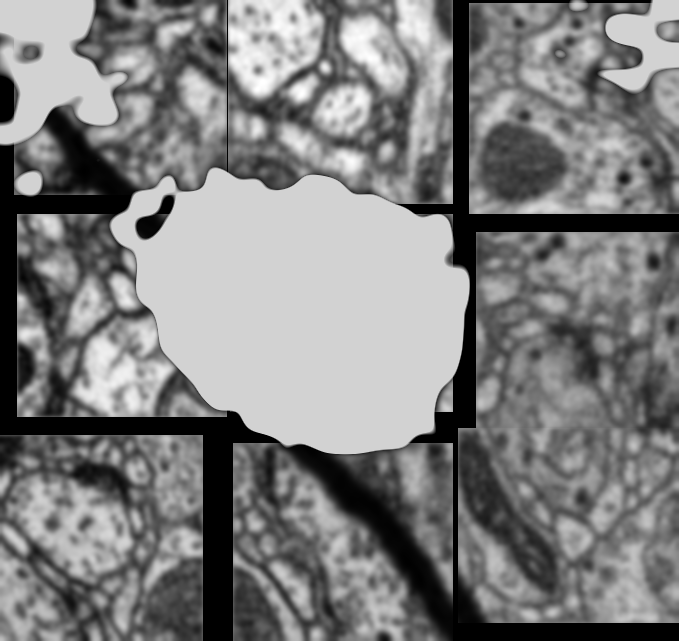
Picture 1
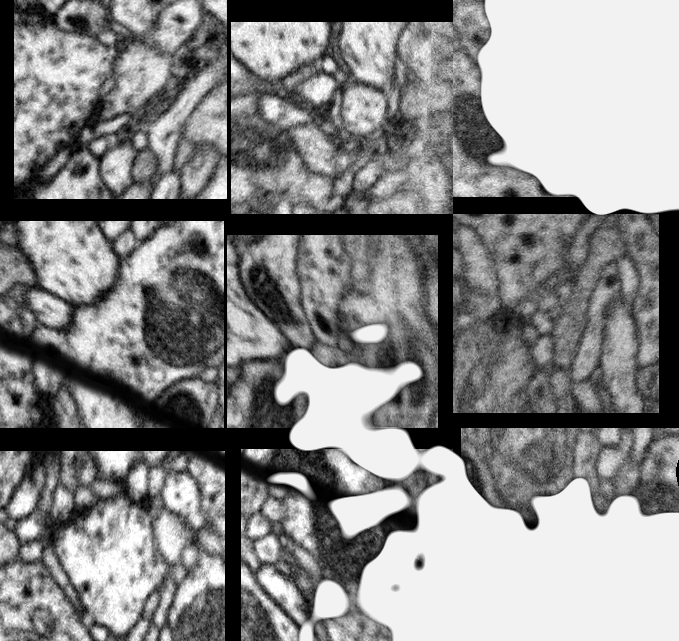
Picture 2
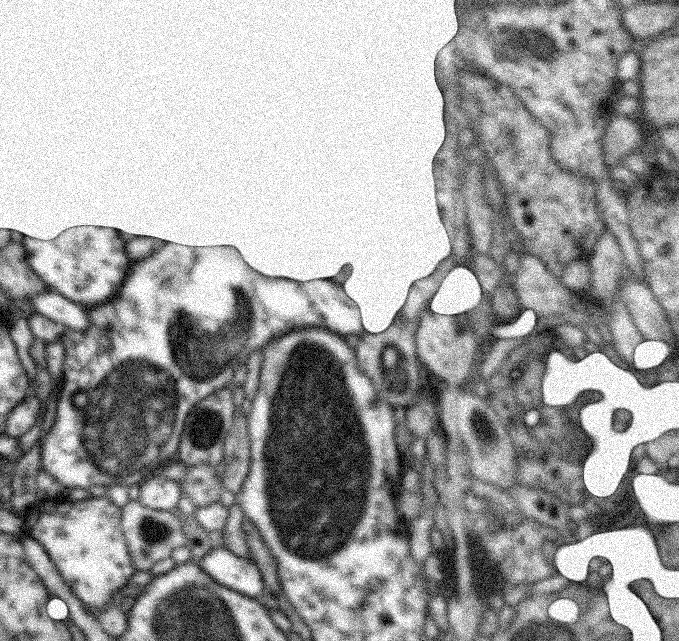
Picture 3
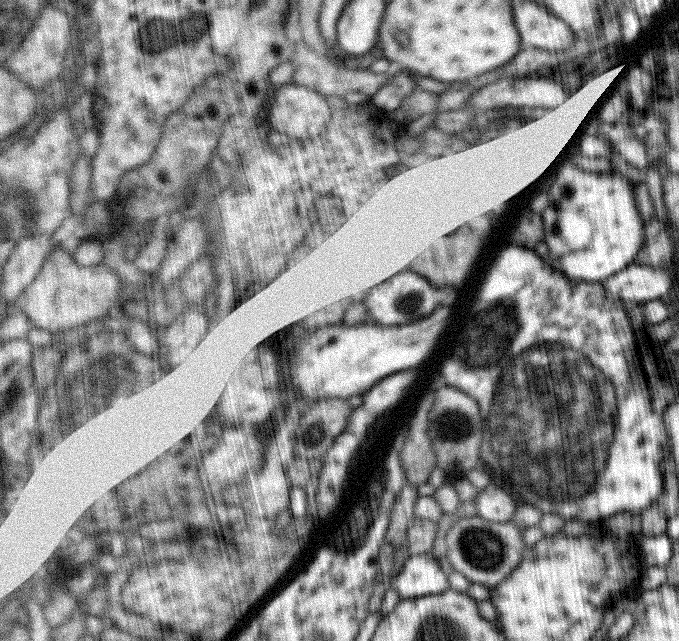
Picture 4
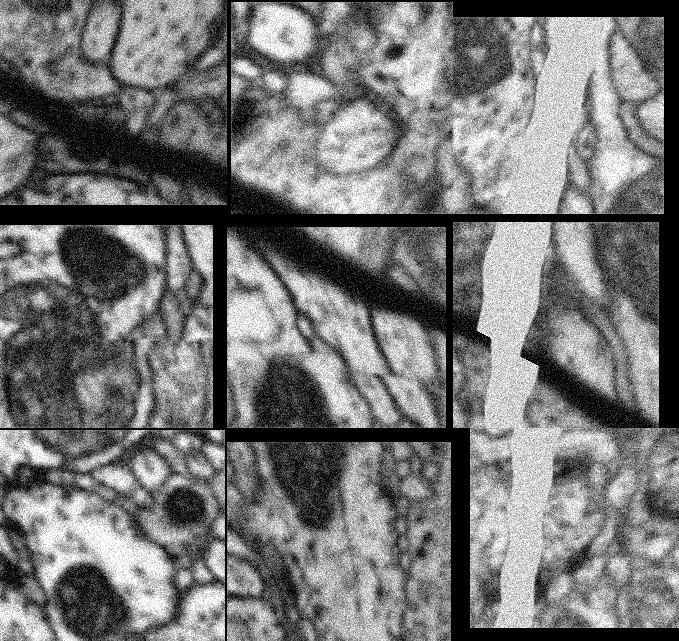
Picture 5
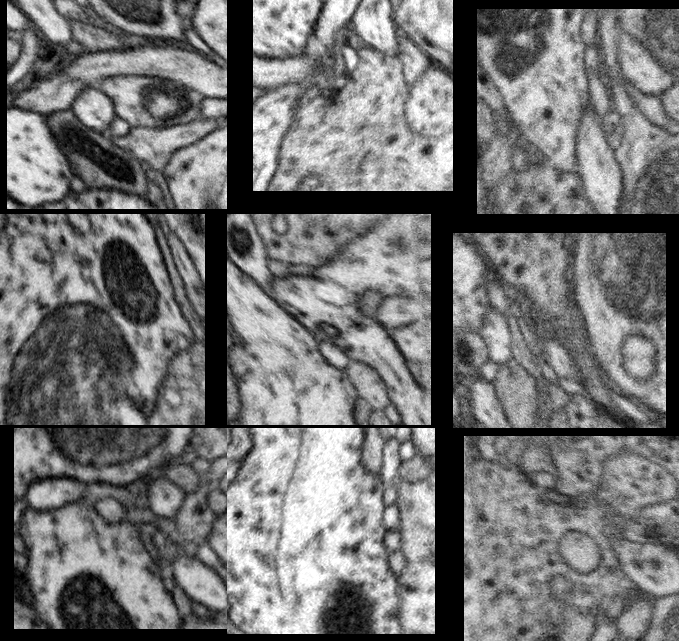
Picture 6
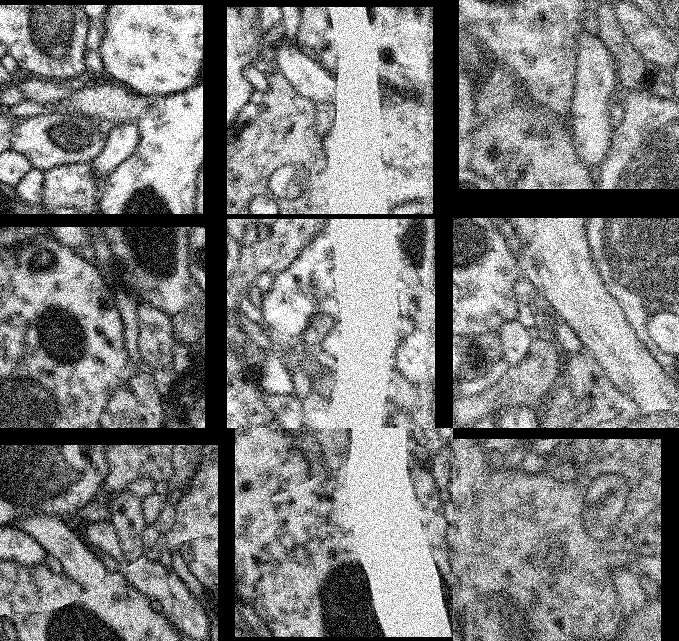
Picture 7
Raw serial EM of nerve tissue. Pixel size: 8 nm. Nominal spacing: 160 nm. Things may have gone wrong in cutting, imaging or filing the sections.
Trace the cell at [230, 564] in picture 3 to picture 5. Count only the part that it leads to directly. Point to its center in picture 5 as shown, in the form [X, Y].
[233, 576]

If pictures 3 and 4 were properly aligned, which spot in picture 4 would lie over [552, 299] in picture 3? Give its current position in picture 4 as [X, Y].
[102, 292]

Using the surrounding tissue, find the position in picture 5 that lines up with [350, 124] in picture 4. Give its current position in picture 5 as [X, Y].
[277, 140]

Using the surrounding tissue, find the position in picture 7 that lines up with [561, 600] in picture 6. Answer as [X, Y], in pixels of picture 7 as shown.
[532, 613]

